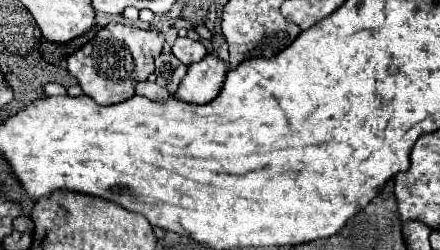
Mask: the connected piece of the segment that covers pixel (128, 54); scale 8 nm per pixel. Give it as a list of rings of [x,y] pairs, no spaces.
[[[109,23],[83,45],[79,51],[67,57],[69,73],[79,81],[85,95],[99,105],[115,105],[135,95],[135,83],[145,81],[153,73],[153,61],[161,53],[165,37],[153,29],[141,29],[125,23]]]

